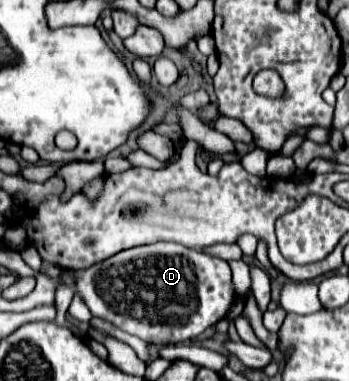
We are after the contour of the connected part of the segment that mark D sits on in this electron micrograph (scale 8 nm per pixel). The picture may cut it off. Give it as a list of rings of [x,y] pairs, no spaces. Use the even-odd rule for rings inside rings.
[[[153,242],[121,250],[119,254],[93,264],[87,270],[77,270],[77,292],[83,296],[93,316],[113,322],[117,328],[139,336],[147,344],[179,344],[197,338],[205,328],[217,324],[233,304],[231,268],[225,260],[185,248],[177,242]]]

